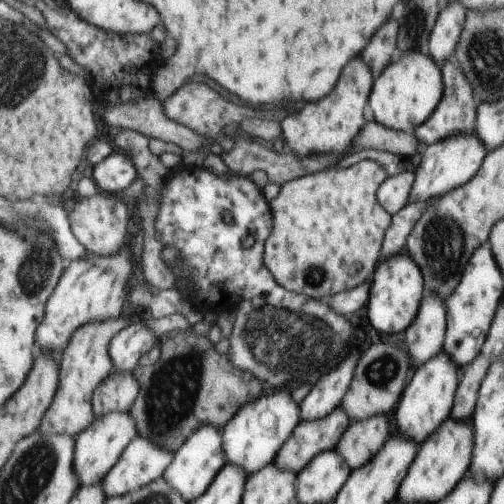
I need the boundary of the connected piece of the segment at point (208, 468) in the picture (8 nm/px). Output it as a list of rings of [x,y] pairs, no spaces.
[[[205,424],[205,427],[201,427],[199,431],[191,435],[188,442],[176,451],[173,464],[165,471],[165,480],[189,503],[201,498],[209,490],[217,475],[227,464],[227,456],[223,450],[223,431],[211,424]]]

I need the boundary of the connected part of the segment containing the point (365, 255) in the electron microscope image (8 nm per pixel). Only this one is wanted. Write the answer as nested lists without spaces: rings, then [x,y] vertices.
[[[363,159],[355,164],[341,170],[325,170],[325,172],[317,172],[317,174],[311,174],[311,176],[305,176],[305,178],[299,178],[299,180],[293,180],[293,182],[286,182],[282,187],[280,187],[278,195],[270,202],[272,205],[272,213],[274,214],[274,225],[273,234],[269,236],[266,242],[265,249],[265,264],[267,268],[273,272],[273,276],[277,276],[277,282],[289,290],[295,290],[295,292],[301,292],[301,294],[307,294],[307,296],[313,296],[315,300],[319,298],[331,298],[343,290],[349,290],[357,284],[361,284],[365,278],[371,276],[373,268],[375,268],[375,262],[377,262],[377,254],[381,254],[381,238],[383,238],[383,232],[389,224],[389,213],[385,212],[377,202],[375,202],[375,196],[377,194],[381,183],[384,182],[387,175],[384,169],[379,166],[375,161],[370,159]]]

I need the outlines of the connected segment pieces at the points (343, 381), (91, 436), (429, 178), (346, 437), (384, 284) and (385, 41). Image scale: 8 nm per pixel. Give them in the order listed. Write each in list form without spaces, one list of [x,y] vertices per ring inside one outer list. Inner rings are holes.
[[[357,354],[345,358],[345,364],[341,364],[337,370],[333,370],[329,376],[325,376],[311,390],[311,394],[301,404],[302,422],[313,422],[313,420],[327,418],[337,408],[337,404],[342,406],[345,390],[349,386],[351,376],[353,376],[355,360],[357,360]]]
[[[111,412],[105,416],[97,417],[87,430],[76,435],[77,448],[75,448],[75,460],[73,460],[73,470],[77,472],[77,478],[81,482],[81,487],[89,484],[97,484],[107,478],[109,472],[116,467],[121,456],[129,444],[139,437],[137,432],[137,422],[130,412]]]
[[[474,129],[469,134],[461,132],[461,134],[455,134],[455,136],[449,136],[449,138],[439,140],[435,144],[429,144],[421,150],[421,160],[415,170],[415,182],[412,190],[409,191],[409,203],[427,203],[433,198],[453,191],[453,188],[461,187],[461,184],[467,183],[467,180],[471,180],[489,151],[485,148],[483,142],[475,136],[475,131]]]
[[[375,414],[348,424],[336,450],[345,458],[349,468],[369,464],[369,460],[379,452],[389,434],[385,415]]]
[[[398,250],[391,258],[381,260],[377,266],[377,272],[373,272],[371,286],[368,289],[366,310],[369,312],[369,324],[381,334],[399,334],[413,322],[417,314],[417,306],[421,300],[421,274],[420,269],[411,262],[409,254],[404,250]]]
[[[387,20],[383,26],[377,28],[377,32],[369,38],[367,46],[361,52],[361,60],[365,60],[365,64],[369,64],[369,68],[373,68],[373,76],[377,77],[381,74],[381,70],[389,64],[389,58],[395,50],[395,34],[397,32],[397,22],[395,20]]]

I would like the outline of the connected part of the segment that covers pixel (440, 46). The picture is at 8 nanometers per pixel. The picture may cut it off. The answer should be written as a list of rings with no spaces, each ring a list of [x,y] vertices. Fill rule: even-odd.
[[[459,2],[442,4],[436,26],[429,35],[428,47],[425,49],[428,56],[431,56],[437,65],[440,66],[445,60],[453,59],[453,50],[455,50],[457,38],[463,28],[465,15],[466,9]]]

